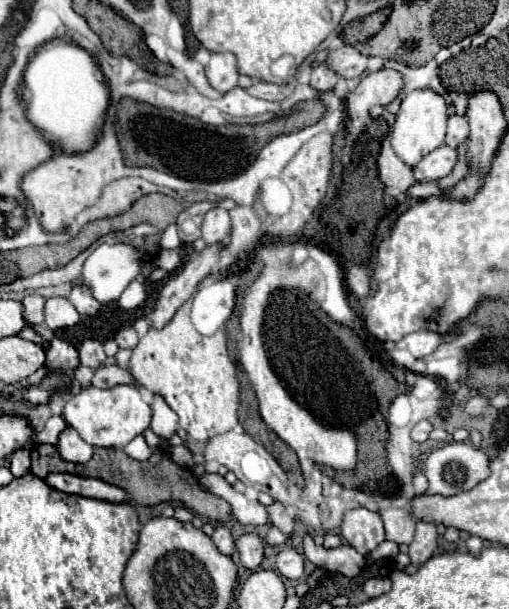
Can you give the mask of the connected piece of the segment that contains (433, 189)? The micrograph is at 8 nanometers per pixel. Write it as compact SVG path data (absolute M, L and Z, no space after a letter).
M416 183L414 187L408 189L408 195L416 199L426 199L432 195L444 195L444 191L436 183Z

